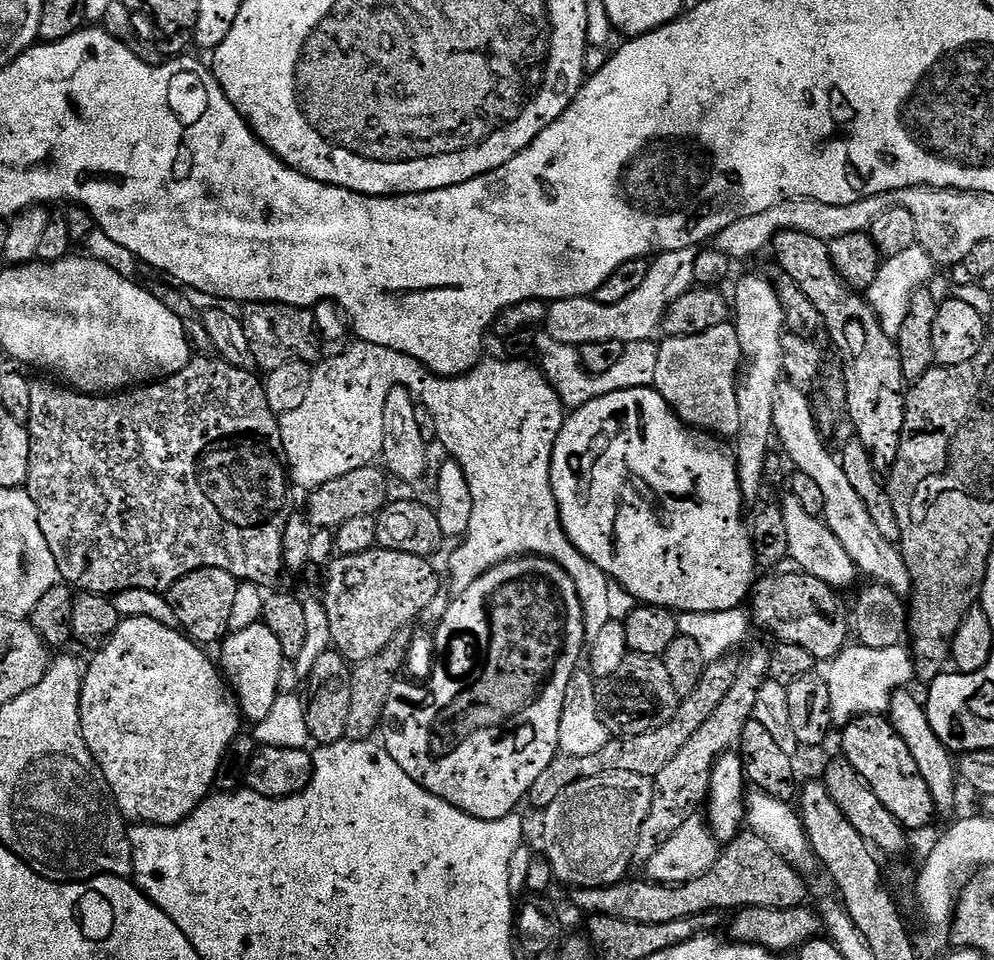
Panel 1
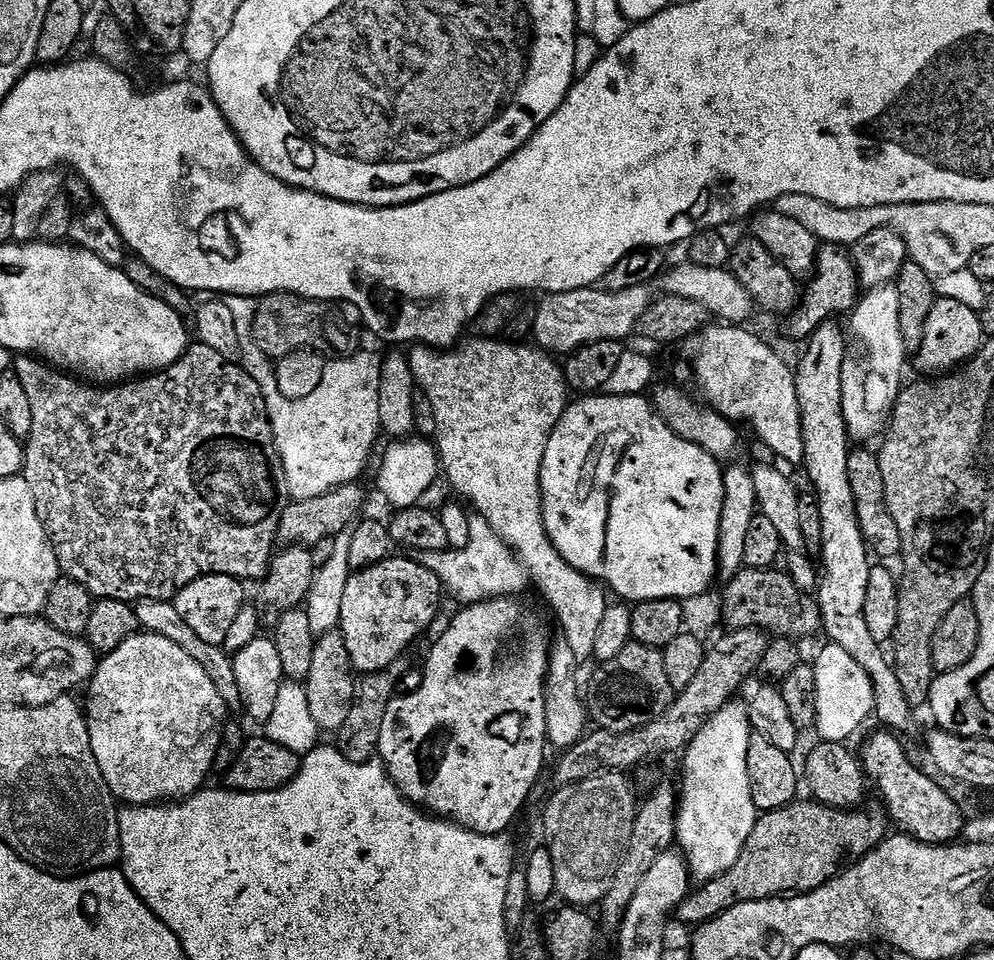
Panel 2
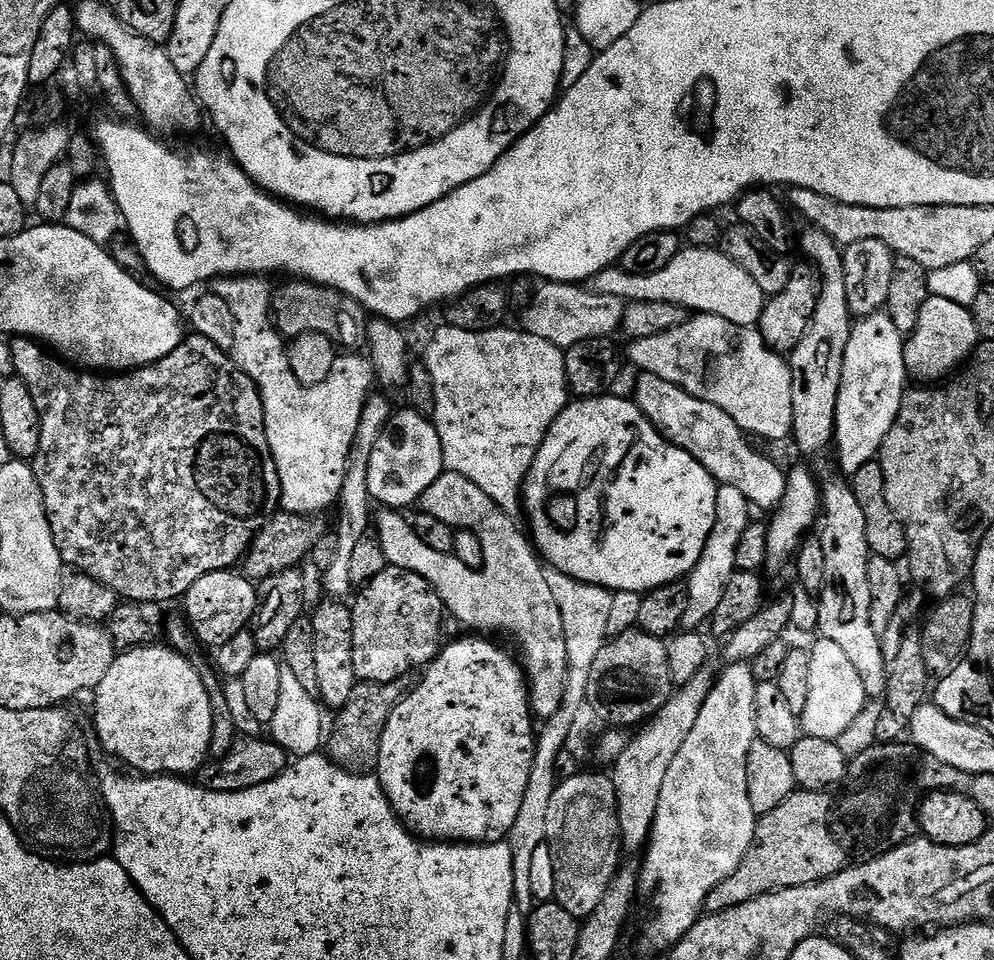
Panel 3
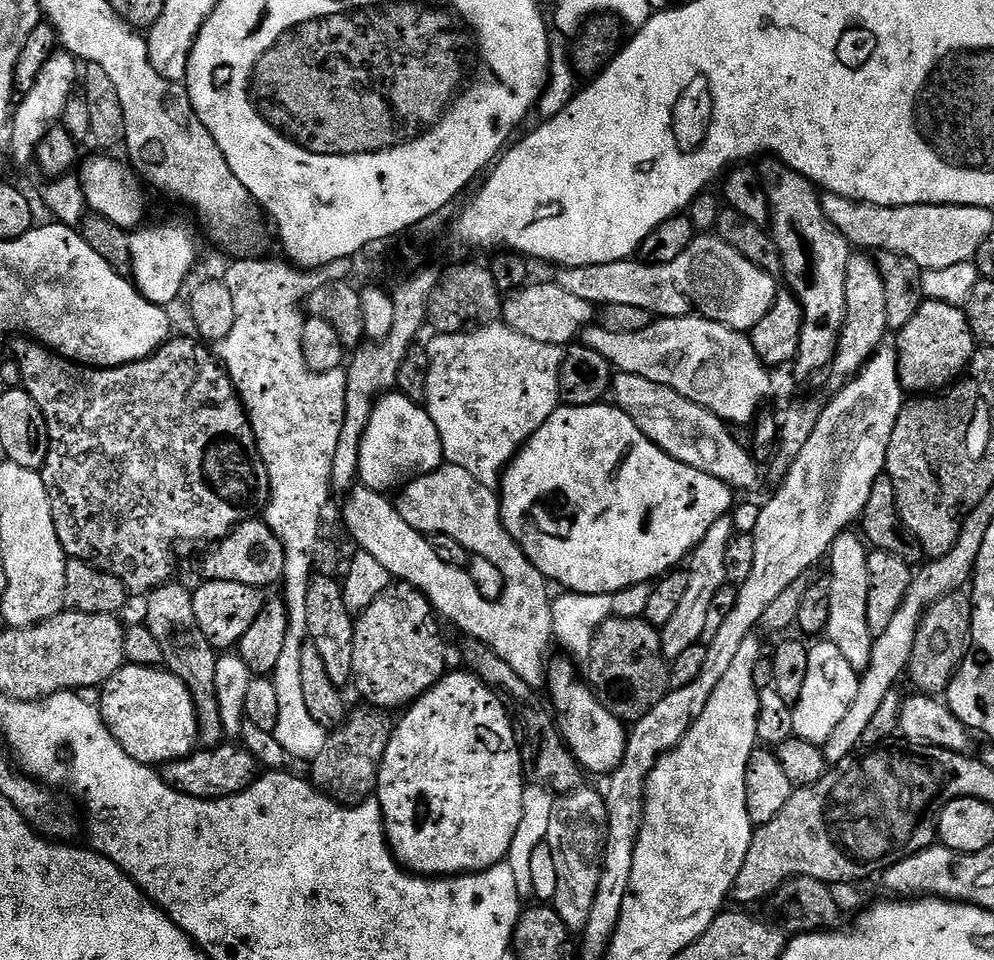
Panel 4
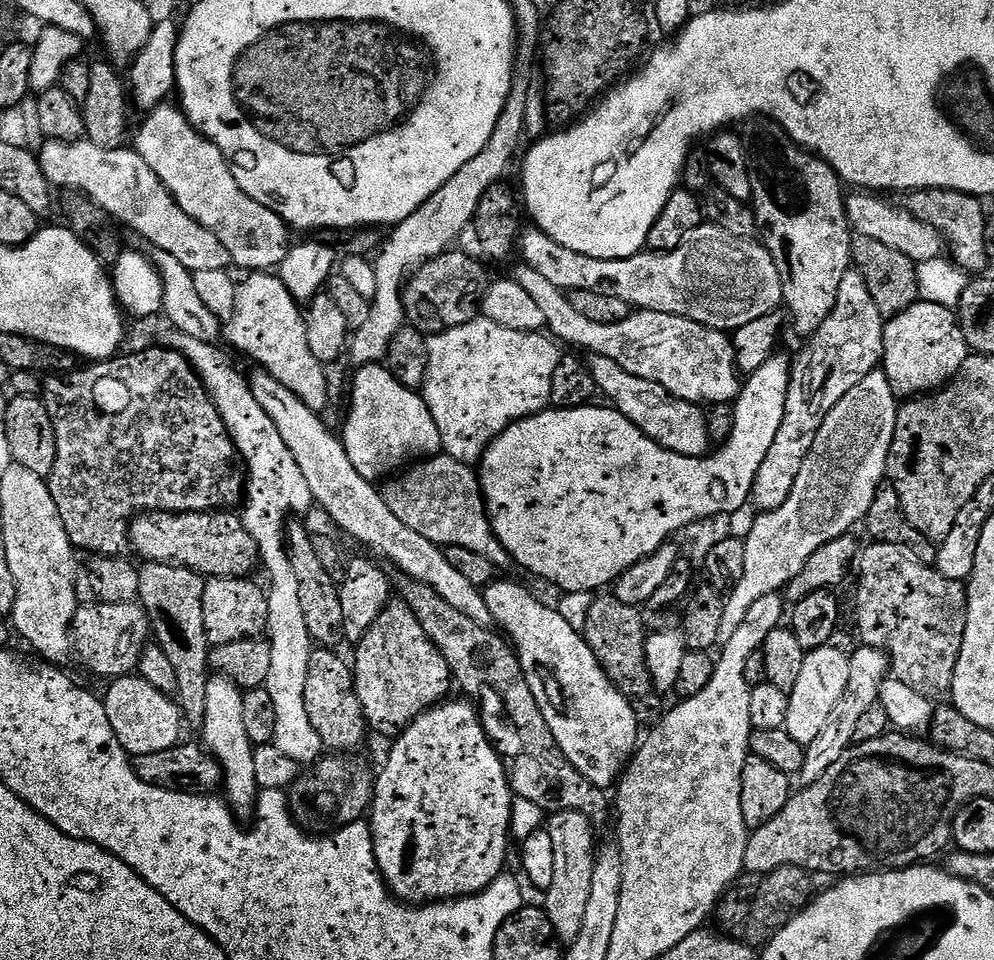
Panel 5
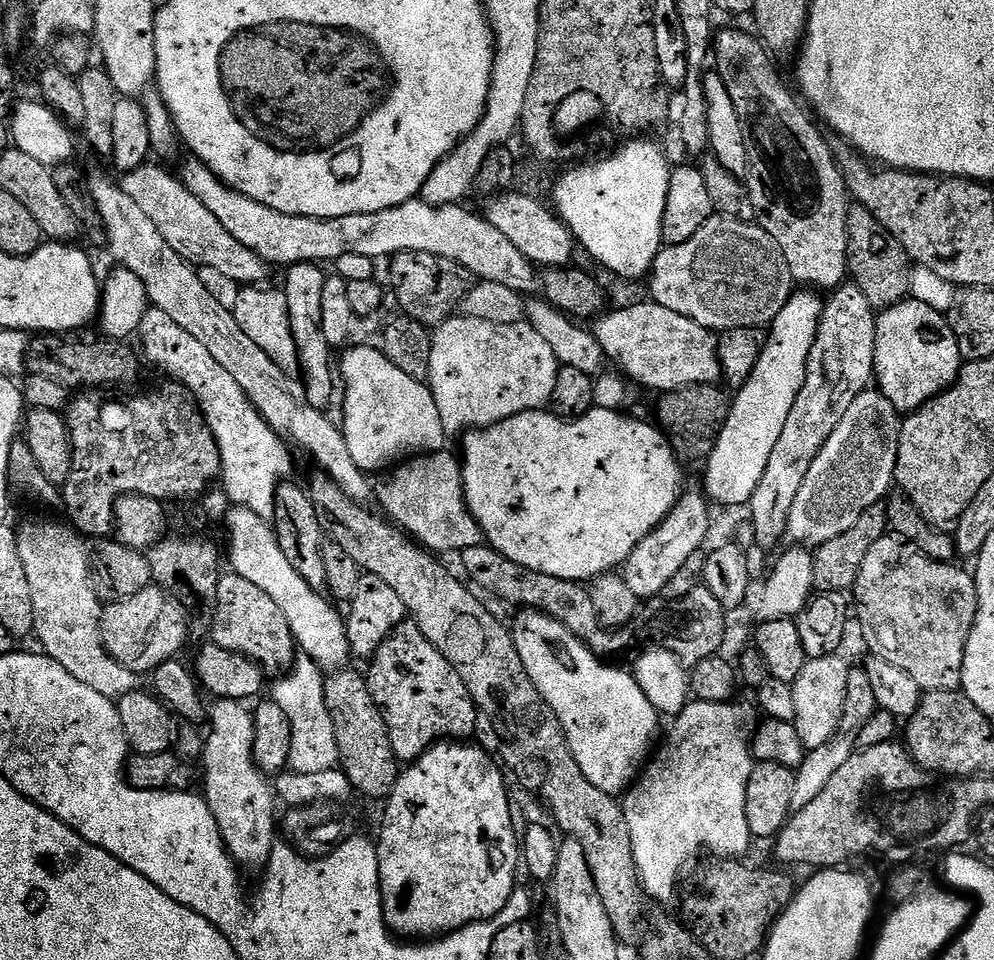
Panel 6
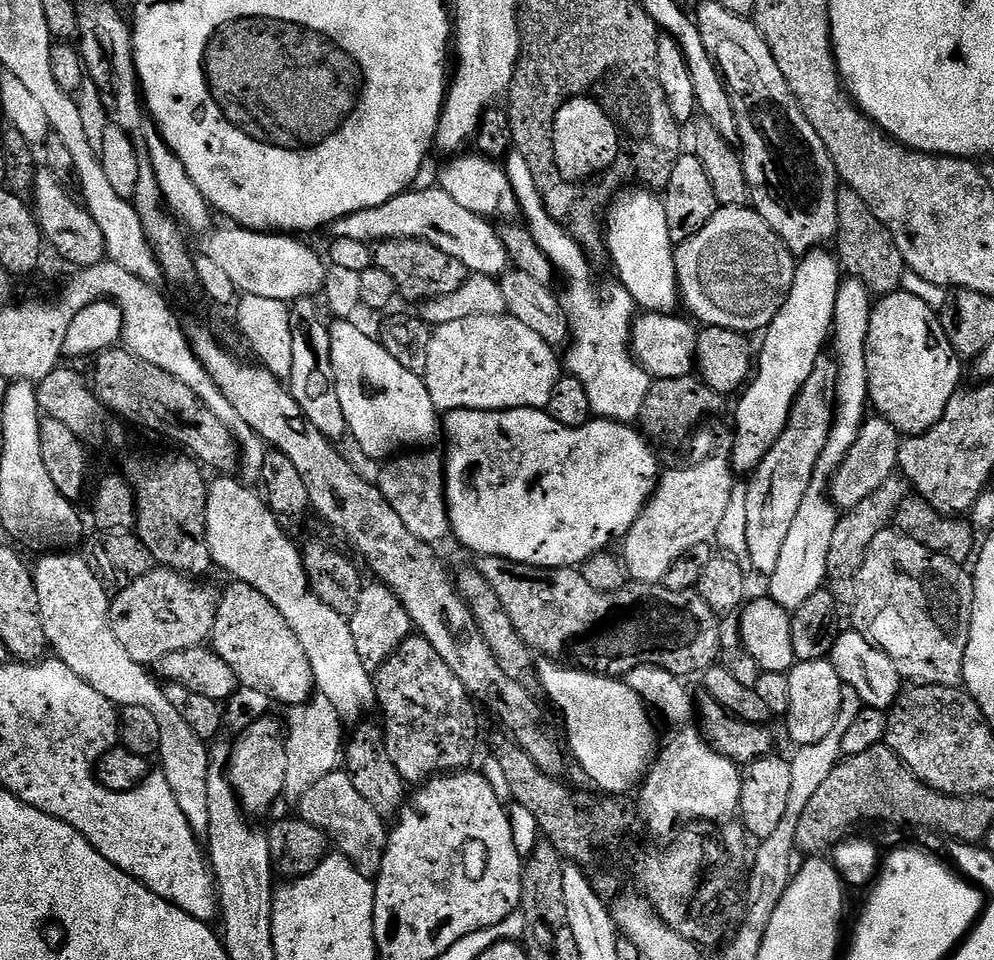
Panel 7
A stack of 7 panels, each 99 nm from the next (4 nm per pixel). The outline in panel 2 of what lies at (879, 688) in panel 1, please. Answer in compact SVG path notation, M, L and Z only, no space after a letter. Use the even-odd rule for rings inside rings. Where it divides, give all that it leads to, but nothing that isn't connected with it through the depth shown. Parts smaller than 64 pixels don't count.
M831 642L814 659L818 678L818 718L814 729L821 741L829 744L842 744L851 741L851 736L867 722L874 712L874 686L854 658L842 650L842 646Z

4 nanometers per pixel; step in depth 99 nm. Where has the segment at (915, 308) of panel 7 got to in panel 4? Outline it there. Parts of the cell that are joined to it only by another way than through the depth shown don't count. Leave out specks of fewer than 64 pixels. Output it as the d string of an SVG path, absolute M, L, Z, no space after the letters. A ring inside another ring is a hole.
M925 299L918 314L910 318L895 338L896 369L900 385L908 394L932 394L949 387L967 369L978 347L965 309L930 299Z

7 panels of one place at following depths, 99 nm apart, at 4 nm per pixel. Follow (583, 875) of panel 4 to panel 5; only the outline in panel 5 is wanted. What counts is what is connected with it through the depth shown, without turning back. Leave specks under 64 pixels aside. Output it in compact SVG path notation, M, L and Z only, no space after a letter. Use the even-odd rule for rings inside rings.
M574 810L551 813L546 820L546 829L553 839L554 880L548 891L544 892L542 907L550 918L556 935L561 941L571 942L578 938L583 919L586 918L586 902L590 899L590 882L594 878L598 855L597 829L592 821L586 818L586 814Z

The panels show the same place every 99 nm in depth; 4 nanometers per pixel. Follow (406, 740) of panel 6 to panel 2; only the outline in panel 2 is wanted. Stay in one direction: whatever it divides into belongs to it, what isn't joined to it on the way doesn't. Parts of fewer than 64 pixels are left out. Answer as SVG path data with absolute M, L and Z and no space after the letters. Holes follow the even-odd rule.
M393 554L374 566L353 571L350 582L346 582L338 631L344 636L346 650L350 650L350 662L357 673L385 672L394 661L405 655L403 652L435 622L440 612L441 573L426 570L419 559L410 559Z

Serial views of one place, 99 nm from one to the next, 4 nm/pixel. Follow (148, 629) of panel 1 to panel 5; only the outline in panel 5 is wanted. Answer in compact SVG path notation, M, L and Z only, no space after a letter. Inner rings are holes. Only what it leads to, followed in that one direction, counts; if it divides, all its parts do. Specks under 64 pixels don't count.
M138 674L121 676L109 684L112 685L108 693L102 696L106 718L110 718L110 726L114 726L118 742L122 742L128 753L132 756L158 754L158 750L170 750L181 743L182 717L179 703L173 697L162 694L162 690L154 690L154 686Z

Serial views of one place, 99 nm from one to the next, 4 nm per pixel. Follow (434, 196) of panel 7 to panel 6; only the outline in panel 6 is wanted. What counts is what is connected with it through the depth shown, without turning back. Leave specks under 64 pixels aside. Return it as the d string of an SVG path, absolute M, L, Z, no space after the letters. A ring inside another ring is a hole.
M189 159L189 164L184 168L182 181L198 202L218 218L218 222L238 240L242 246L254 250L269 265L284 264L291 266L294 264L315 264L319 265L320 260L335 262L342 258L342 254L363 254L365 258L379 261L380 256L391 258L400 252L425 252L434 254L442 258L450 258L450 262L458 262L458 266L466 266L466 270L472 272L477 281L498 282L498 286L510 286L510 290L521 294L532 294L528 292L537 291L538 272L537 269L522 254L522 250L517 250L510 241L504 237L490 222L483 216L475 216L472 212L467 212L460 204L443 204L434 206L427 204L422 199L408 200L404 204L399 204L386 210L378 210L374 214L346 214L342 218L306 218L305 216L291 216L276 212L272 208L267 208L251 200L249 196L243 196L226 184L221 184L220 180L213 175L212 171L205 168L200 160Z

